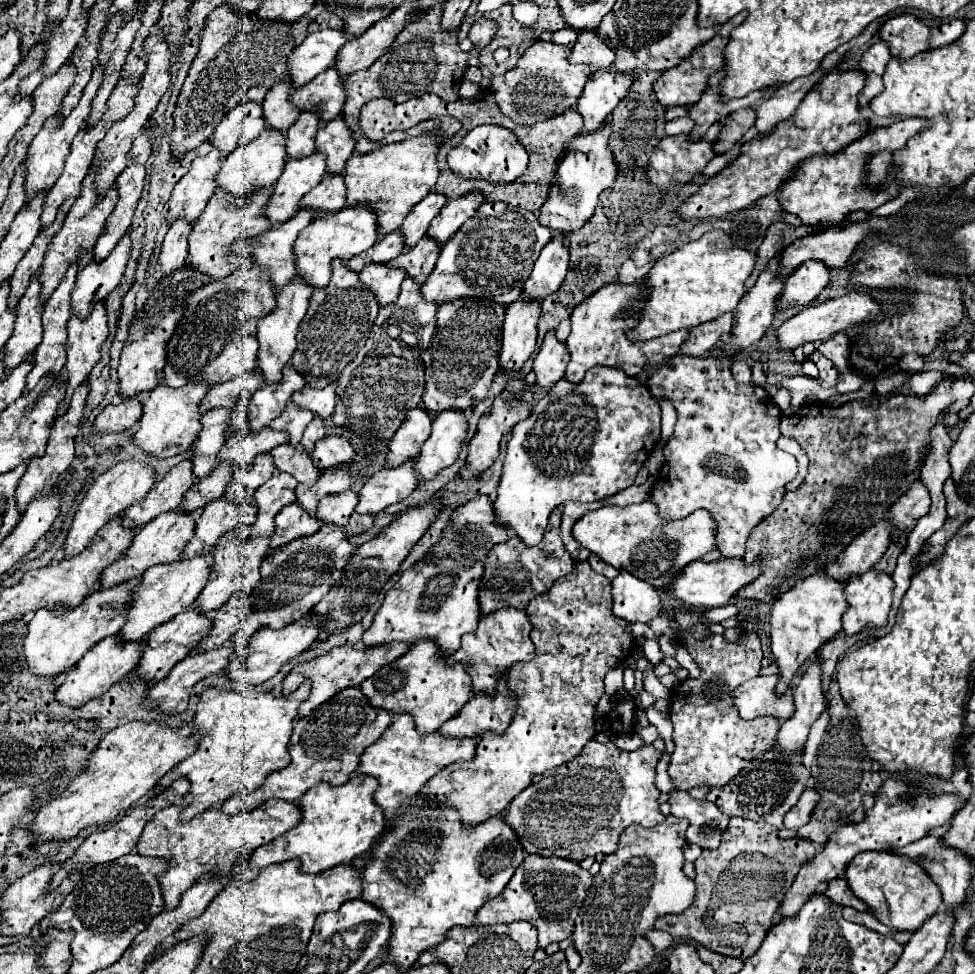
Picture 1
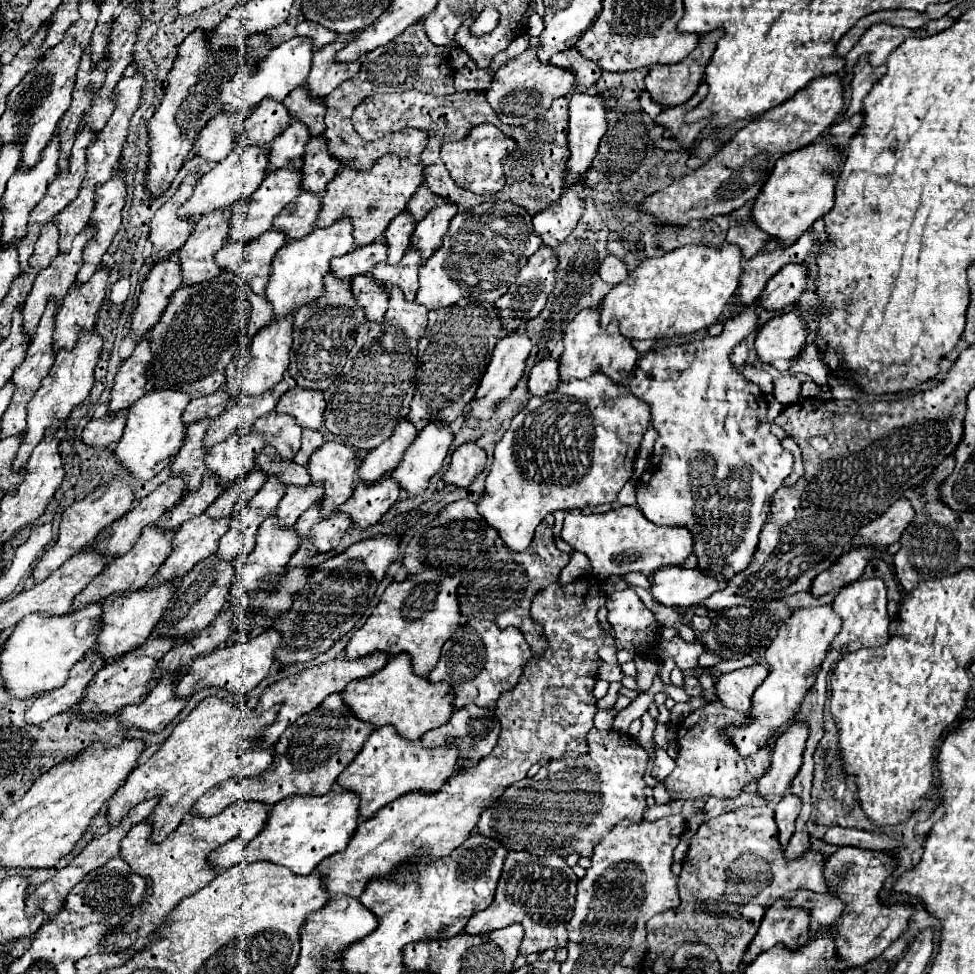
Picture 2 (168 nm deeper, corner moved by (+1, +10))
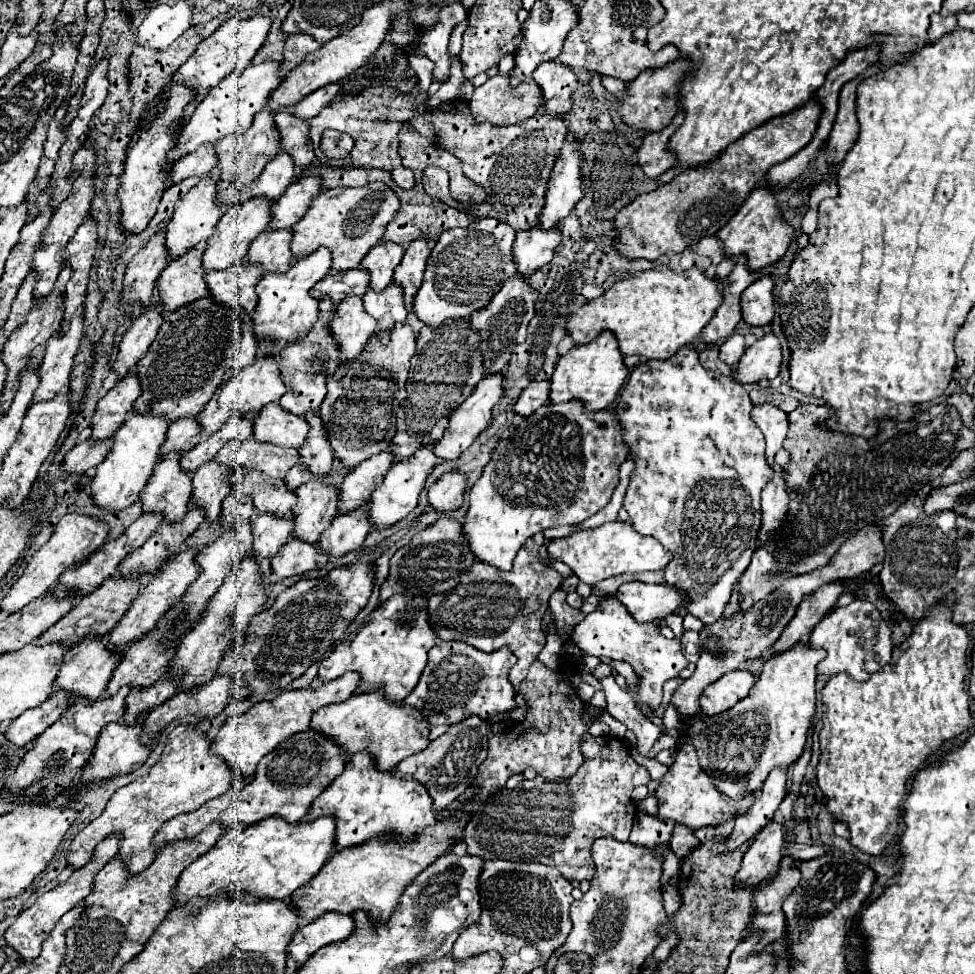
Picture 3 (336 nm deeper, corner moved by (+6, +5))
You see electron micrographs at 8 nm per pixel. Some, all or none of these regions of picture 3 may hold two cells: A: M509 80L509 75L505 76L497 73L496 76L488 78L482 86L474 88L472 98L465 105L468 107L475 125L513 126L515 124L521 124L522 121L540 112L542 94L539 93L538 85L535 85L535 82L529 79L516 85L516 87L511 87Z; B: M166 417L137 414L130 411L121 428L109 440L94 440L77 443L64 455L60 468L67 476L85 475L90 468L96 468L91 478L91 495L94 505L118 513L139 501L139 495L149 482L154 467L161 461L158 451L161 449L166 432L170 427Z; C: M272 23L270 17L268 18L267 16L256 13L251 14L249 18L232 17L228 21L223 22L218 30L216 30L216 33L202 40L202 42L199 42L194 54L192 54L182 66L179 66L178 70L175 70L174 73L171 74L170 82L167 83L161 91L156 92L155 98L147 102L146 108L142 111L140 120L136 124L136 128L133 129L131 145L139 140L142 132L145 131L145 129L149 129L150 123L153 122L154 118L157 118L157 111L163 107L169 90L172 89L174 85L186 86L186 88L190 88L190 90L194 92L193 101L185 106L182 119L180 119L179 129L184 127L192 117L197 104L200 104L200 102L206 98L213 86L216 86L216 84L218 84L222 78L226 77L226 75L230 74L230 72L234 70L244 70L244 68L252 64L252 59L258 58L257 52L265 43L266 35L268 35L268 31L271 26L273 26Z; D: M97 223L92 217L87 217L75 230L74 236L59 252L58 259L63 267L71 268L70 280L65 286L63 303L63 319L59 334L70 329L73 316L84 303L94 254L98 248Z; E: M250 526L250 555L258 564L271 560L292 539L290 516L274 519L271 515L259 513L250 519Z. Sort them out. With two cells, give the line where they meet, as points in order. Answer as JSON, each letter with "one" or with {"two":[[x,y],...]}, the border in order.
{"A":"one","B":{"two":[[111,438],[111,446],[96,468]]},"C":"one","D":"one","E":"one"}

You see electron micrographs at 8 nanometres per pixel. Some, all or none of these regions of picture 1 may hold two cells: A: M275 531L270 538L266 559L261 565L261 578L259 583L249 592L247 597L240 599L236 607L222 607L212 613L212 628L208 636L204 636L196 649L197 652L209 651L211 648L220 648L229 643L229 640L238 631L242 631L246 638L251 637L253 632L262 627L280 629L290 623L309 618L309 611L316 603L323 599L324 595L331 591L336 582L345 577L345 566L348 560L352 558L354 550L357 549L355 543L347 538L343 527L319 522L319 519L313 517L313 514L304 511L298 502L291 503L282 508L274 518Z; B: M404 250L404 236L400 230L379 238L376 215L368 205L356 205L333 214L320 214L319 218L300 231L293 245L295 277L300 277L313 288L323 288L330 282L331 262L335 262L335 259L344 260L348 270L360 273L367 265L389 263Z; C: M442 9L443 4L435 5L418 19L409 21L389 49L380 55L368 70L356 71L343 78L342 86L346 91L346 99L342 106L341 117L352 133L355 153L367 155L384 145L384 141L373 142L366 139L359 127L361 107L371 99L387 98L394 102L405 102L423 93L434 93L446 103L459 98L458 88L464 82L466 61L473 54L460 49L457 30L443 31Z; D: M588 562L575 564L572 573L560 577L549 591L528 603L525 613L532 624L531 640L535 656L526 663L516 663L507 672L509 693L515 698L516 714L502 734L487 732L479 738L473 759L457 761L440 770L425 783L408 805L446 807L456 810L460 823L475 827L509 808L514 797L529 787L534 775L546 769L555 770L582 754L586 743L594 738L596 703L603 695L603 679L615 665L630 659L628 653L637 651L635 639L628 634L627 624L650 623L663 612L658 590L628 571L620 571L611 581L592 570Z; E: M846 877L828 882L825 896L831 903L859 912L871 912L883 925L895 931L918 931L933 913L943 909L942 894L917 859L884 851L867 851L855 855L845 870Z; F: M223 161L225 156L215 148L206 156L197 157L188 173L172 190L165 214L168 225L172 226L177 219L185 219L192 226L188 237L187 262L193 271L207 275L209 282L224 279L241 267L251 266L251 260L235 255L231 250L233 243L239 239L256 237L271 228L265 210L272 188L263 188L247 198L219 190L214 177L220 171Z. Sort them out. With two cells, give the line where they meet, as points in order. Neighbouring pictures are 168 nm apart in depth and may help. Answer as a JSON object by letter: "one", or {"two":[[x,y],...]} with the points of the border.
{"A":{"two":[[321,524],[313,533],[294,538],[266,559]]},"B":{"two":[[379,238],[370,248],[352,256],[345,262]]},"C":"one","D":{"two":[[611,581],[611,612],[618,618],[621,618],[626,624]]},"E":{"two":[[845,877],[847,886],[867,904],[869,911]]},"F":{"two":[[216,187],[204,207],[192,226]]}}

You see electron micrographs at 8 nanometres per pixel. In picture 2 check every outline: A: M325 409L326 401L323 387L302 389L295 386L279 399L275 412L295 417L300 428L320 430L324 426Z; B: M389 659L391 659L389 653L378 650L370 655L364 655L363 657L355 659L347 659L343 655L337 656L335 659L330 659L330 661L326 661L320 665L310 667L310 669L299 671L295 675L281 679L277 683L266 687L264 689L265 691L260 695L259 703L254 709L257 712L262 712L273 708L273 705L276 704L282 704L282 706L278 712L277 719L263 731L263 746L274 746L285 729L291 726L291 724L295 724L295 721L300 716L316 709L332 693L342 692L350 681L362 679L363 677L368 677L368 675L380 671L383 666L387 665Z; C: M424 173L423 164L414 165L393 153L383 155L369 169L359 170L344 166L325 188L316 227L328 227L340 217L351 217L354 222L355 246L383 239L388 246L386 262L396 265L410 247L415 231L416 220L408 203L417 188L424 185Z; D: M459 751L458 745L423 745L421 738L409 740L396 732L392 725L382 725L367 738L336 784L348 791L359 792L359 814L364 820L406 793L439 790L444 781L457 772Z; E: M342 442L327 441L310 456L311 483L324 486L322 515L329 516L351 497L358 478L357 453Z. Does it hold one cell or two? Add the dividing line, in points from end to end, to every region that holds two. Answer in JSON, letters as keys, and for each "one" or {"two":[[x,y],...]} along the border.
{"A":"one","B":"one","C":{"two":[[407,208],[389,223],[383,233],[383,238]]},"D":"one","E":"one"}

